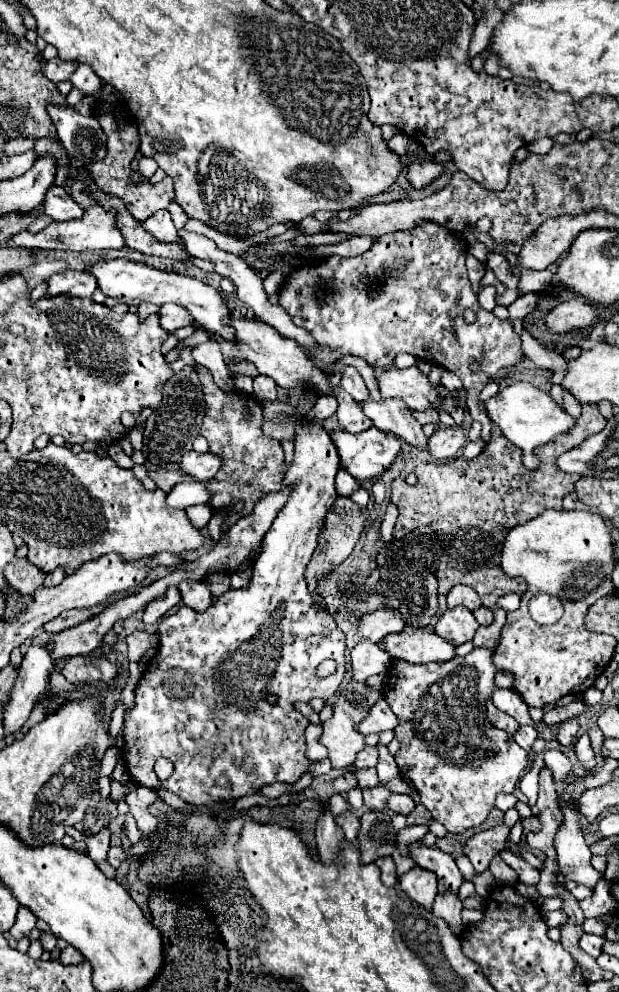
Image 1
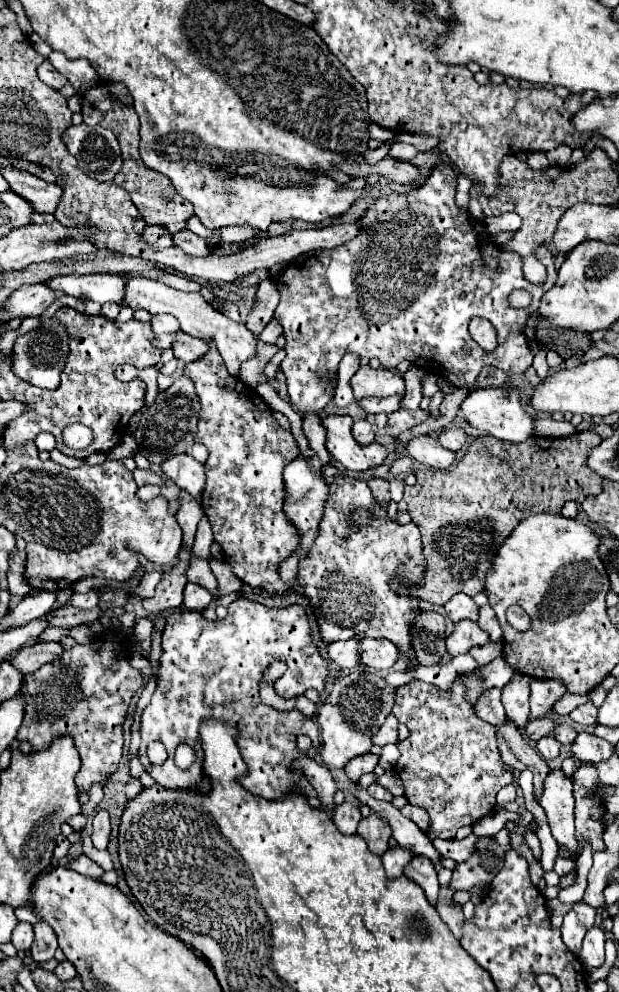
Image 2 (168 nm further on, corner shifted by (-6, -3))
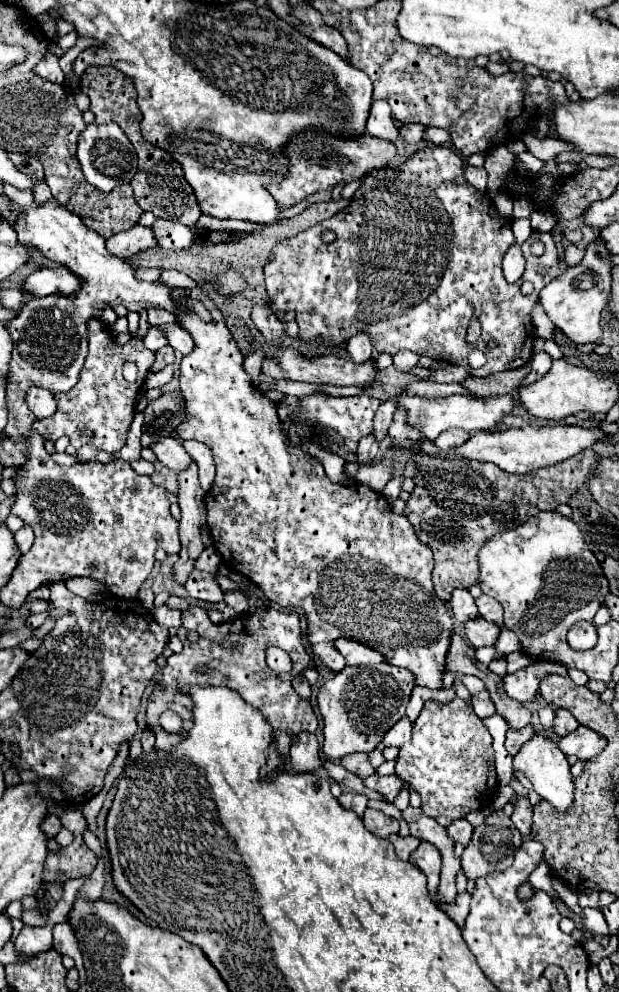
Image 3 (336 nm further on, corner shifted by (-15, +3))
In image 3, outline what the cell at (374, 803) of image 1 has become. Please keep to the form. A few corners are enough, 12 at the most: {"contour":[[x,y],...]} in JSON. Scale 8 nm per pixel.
{"contour":[[369,775],[363,781],[369,789],[393,803],[403,781],[397,775]]}

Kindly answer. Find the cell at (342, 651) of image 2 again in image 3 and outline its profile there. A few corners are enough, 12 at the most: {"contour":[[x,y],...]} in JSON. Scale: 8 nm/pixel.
{"contour":[[333,643],[313,645],[313,655],[329,671],[341,671],[345,659]]}

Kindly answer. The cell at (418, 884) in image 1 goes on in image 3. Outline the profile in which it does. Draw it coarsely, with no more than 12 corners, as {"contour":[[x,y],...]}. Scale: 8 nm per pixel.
{"contour":[[421,841],[409,861],[427,875],[427,889],[437,899],[441,855]]}

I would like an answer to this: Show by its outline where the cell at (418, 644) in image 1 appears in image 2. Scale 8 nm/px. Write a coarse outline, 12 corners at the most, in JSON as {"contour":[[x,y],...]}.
{"contour":[[364,639],[360,663],[390,669],[400,651],[388,639]]}

